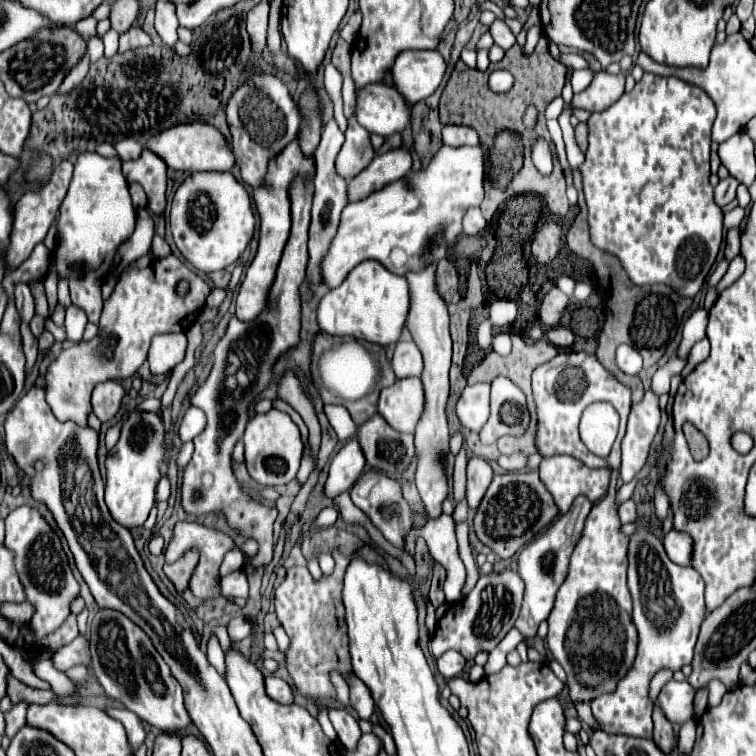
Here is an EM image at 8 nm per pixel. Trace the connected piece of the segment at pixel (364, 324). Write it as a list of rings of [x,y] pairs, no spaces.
[[[364,261],[350,271],[344,283],[330,289],[318,307],[318,325],[322,331],[338,337],[364,339],[378,345],[398,343],[406,327],[410,311],[410,289],[408,281],[400,275],[390,273],[378,261]]]

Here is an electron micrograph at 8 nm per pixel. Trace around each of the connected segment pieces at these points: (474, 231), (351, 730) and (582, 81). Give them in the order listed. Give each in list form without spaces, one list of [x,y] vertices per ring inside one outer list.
[[[472,207],[464,217],[464,233],[466,235],[478,235],[486,227],[486,219],[482,217],[478,207]]]
[[[334,707],[328,709],[328,717],[330,717],[344,749],[352,749],[354,743],[358,741],[358,735],[362,735],[358,721],[346,709],[334,709]]]
[[[590,69],[574,71],[574,75],[572,75],[572,89],[574,89],[574,93],[584,91],[592,83],[592,79],[594,79],[594,71],[590,71]]]

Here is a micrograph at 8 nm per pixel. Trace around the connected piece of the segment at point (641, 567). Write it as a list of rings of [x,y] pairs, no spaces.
[[[644,529],[630,537],[628,563],[628,589],[634,601],[632,619],[638,629],[638,653],[632,669],[618,681],[616,691],[592,699],[590,705],[596,719],[592,731],[652,739],[654,703],[648,695],[650,679],[660,669],[678,671],[682,665],[692,663],[698,631],[708,615],[704,603],[704,579],[692,567],[672,563],[662,547],[662,541]]]

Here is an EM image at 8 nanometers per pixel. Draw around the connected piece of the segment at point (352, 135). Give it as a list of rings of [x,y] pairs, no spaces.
[[[356,115],[348,119],[346,141],[336,157],[336,171],[346,181],[352,181],[364,167],[374,159],[374,149],[370,143],[370,133],[356,121]]]

